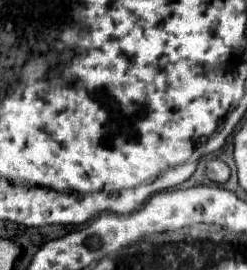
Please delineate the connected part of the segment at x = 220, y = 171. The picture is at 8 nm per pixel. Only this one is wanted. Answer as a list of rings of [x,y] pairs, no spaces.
[[[211,159],[211,161],[207,163],[207,177],[209,177],[211,181],[215,181],[215,183],[225,183],[225,181],[229,179],[229,175],[231,175],[231,169],[229,169],[229,165],[223,163],[221,159]]]

